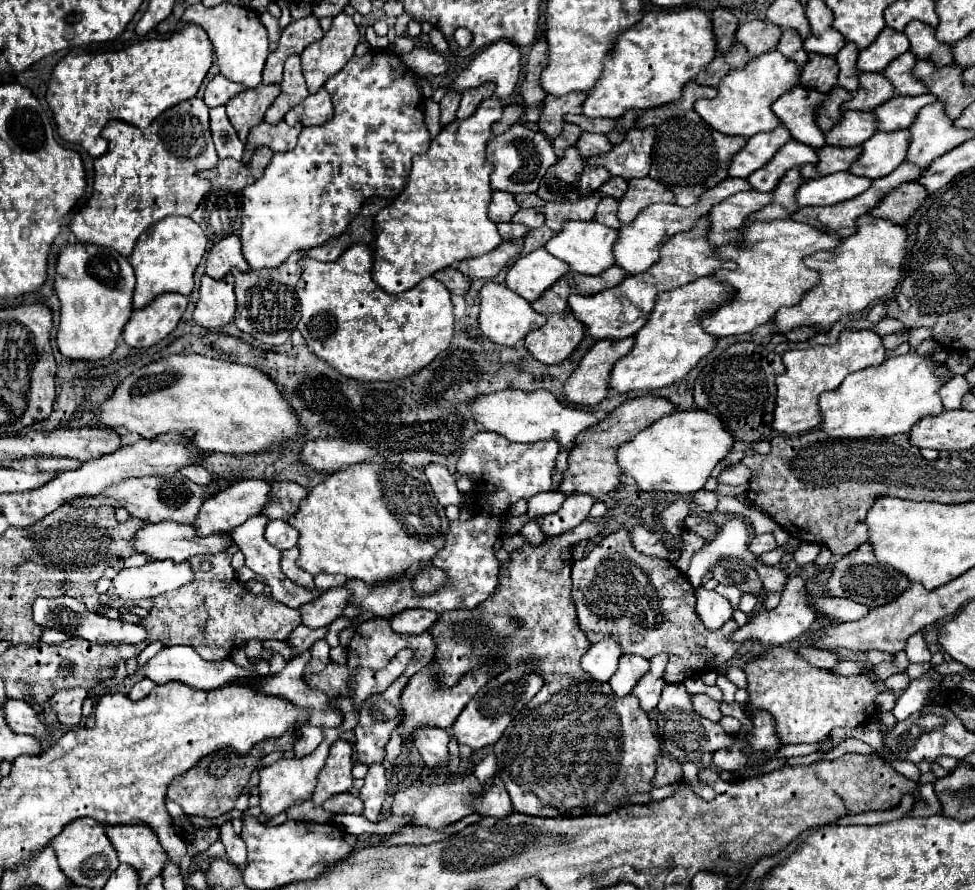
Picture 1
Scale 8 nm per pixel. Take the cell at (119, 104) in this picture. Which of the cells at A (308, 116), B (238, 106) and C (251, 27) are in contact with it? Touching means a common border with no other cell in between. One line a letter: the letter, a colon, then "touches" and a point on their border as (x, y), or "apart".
A: apart
B: apart
C: touches (206, 33)

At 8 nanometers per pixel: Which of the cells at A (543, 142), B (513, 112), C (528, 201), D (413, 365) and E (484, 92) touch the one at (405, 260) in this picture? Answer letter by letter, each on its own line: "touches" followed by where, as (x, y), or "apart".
A: touches (489, 162)
B: touches (498, 120)
C: apart
D: touches (382, 287)
E: touches (475, 109)

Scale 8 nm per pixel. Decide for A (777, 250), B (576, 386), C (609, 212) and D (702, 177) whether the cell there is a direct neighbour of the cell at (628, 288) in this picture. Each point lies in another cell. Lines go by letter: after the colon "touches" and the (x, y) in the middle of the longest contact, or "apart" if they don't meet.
A: touches (725, 260)
B: touches (614, 338)
C: apart
D: apart

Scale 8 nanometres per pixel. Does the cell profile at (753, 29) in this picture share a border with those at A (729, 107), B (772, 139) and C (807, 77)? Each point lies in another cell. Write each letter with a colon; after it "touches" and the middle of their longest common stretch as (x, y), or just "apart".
A: touches (763, 53)
B: apart
C: apart

